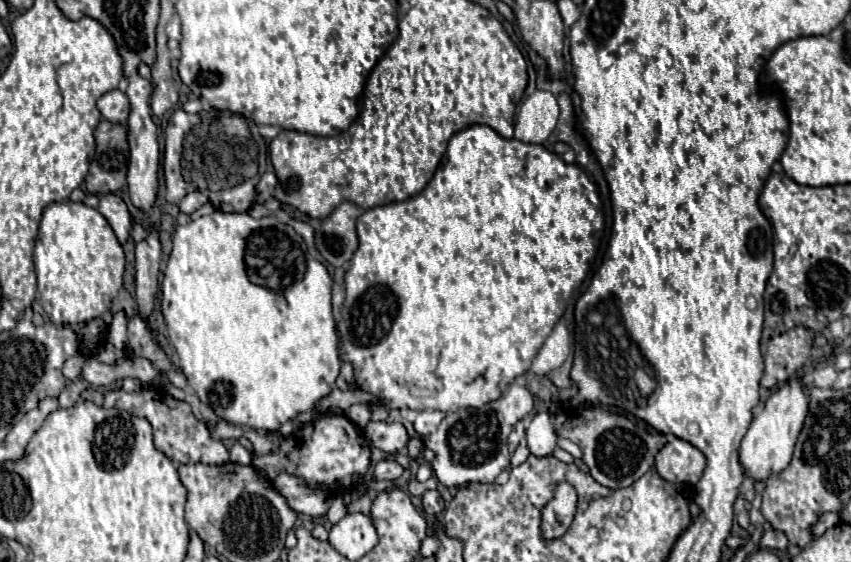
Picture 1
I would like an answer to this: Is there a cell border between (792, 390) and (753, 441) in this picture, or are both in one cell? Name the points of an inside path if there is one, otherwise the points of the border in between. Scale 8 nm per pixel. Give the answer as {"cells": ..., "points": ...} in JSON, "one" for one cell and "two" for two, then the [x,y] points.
{"cells":"one","points":[[791,411],[779,417],[757,429]]}

